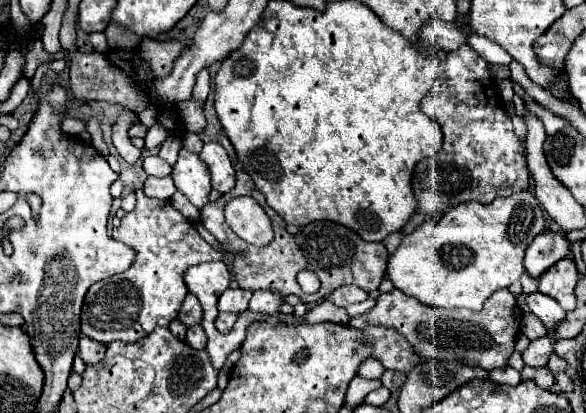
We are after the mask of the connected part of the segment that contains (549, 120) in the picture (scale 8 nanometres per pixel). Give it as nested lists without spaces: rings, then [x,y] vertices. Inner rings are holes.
[[[513,83],[513,89],[516,94],[522,97],[523,101],[527,101],[527,107],[529,107],[529,111],[533,113],[533,115],[537,115],[537,117],[541,117],[541,121],[543,121],[543,125],[545,125],[545,131],[547,131],[547,135],[551,135],[551,133],[557,133],[561,127],[565,127],[567,125],[567,119],[563,119],[563,117],[557,117],[557,115],[553,115],[547,107],[543,107],[543,105],[539,105],[533,97],[529,97],[527,93],[524,93],[525,90],[516,83]]]

